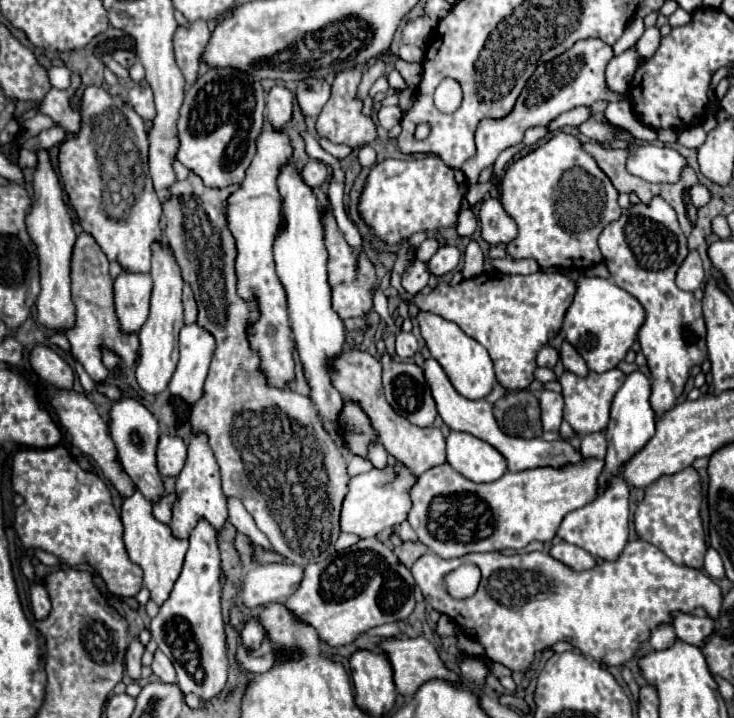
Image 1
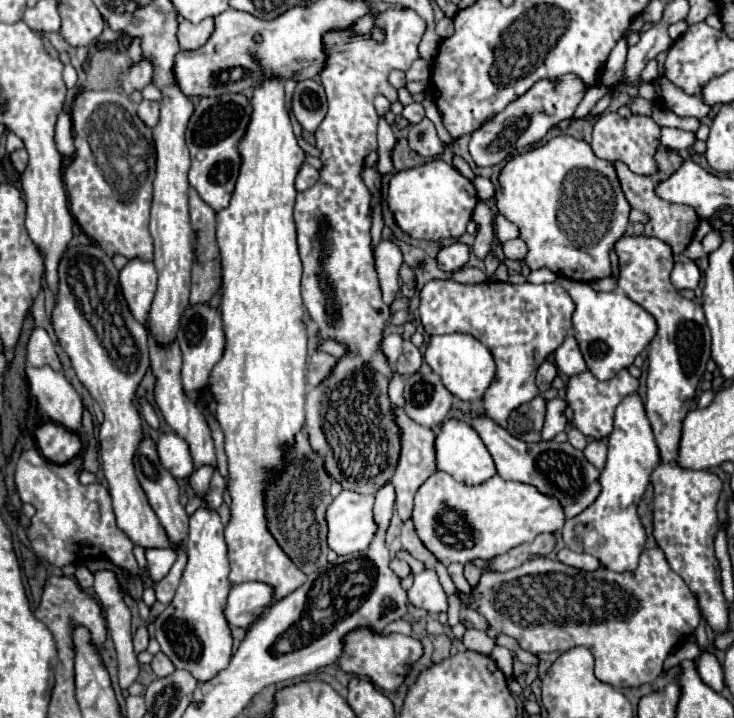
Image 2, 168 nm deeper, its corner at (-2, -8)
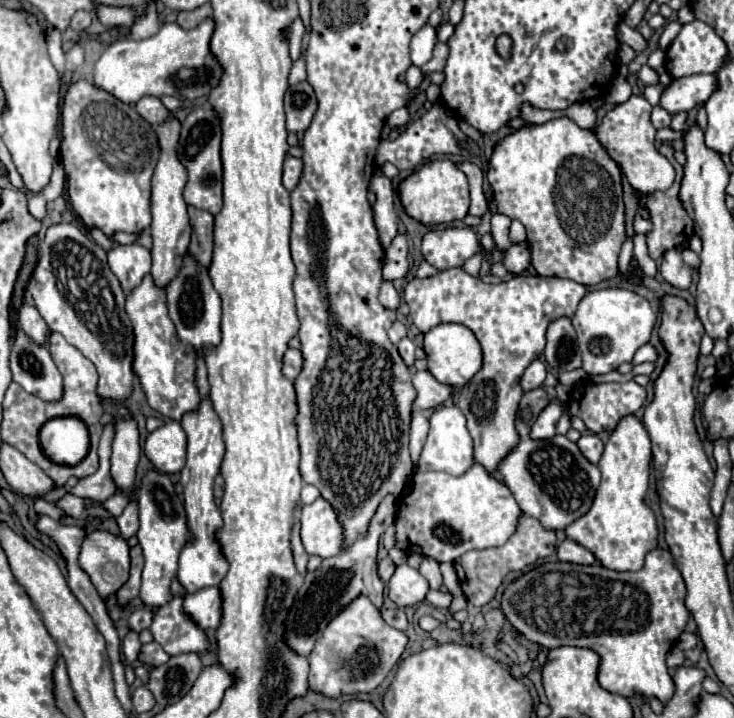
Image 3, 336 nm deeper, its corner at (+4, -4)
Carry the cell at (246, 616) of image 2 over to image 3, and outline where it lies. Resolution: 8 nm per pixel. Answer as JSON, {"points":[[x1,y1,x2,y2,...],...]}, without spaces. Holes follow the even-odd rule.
{"points":[[201,588,183,598,183,612,203,630,215,630,221,622,219,588]]}

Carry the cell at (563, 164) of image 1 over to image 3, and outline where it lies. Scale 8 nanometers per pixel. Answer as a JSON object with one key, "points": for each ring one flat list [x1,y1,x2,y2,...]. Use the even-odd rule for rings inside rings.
{"points":[[565,116,541,126,523,126,497,142,489,160,487,180,497,200,497,212,525,226,531,264,539,276,557,276,595,286,619,274,619,252,627,238,621,172,593,132,579,128]]}

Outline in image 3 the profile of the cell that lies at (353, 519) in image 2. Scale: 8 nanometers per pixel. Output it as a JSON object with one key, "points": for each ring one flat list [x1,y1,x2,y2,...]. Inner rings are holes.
{"points":[[317,498,313,504,303,506,299,514,301,542,307,554,321,558,337,556,343,548,343,528,327,500]]}

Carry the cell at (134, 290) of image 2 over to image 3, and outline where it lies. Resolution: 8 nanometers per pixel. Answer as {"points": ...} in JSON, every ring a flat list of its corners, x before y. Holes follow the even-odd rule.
{"points":[[141,244,113,246,107,256,109,268,119,278,125,292,131,292,151,270,151,252]]}

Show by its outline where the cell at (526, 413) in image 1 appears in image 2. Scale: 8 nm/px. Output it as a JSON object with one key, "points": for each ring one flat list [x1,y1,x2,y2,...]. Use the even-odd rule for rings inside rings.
{"points":[[535,396,531,402,511,412,507,420,507,430,511,436,523,442,539,442,543,420,545,420,545,400,541,396]]}

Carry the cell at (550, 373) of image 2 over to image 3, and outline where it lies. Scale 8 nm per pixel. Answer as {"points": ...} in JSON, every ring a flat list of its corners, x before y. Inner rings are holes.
{"points":[[533,360,529,364,529,368,521,376,521,388,523,390,535,390,535,388,539,388,543,384,543,380,545,380,545,374,547,374,545,364,541,360]]}

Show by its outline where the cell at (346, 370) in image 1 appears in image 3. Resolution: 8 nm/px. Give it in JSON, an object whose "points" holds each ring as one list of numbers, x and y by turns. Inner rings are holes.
{"points":[[287,350,283,356,283,376,293,380,301,372,301,366,303,366,301,352,299,350]]}

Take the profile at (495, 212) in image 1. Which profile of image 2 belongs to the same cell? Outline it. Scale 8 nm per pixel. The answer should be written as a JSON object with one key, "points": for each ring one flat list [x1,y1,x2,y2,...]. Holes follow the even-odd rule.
{"points":[[521,238,507,240,507,242,503,244,503,254,505,254,509,260,523,260,525,254,527,254,527,244,525,244]]}

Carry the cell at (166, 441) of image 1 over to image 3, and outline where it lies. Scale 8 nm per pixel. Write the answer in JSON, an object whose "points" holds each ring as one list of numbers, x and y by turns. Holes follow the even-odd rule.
{"points":[[167,420,145,440,145,454,149,462,163,474,181,472,185,466,185,450,187,436,181,424,175,420]]}

